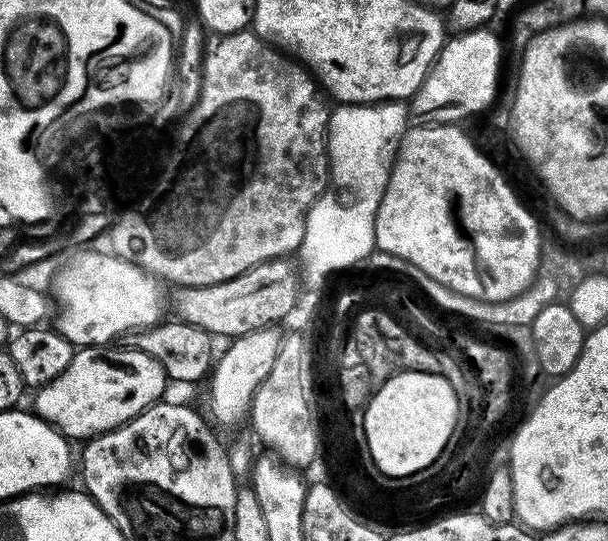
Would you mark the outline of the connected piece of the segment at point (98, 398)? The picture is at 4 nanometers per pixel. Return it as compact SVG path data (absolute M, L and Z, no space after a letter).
M136 347L114 348L79 348L68 371L33 394L33 412L67 439L89 439L125 425L154 402L161 402L168 378L160 363Z

